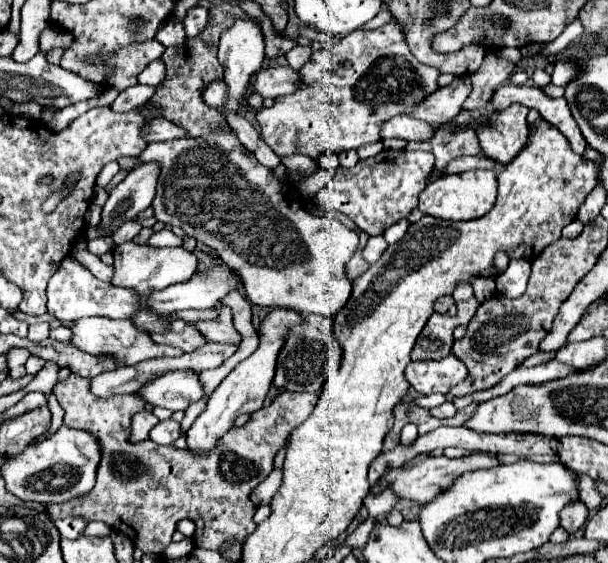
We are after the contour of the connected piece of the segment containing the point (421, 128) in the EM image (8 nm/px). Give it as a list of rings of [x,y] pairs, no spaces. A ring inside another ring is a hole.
[[[405,115],[391,117],[381,127],[381,139],[397,137],[397,139],[405,139],[405,141],[427,141],[427,139],[431,139],[431,135],[433,135],[433,127],[429,123],[411,119]]]

